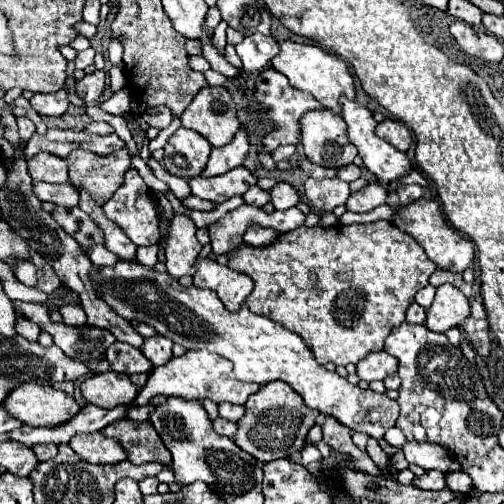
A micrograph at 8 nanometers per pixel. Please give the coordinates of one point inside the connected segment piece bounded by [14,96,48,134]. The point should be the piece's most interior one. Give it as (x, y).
(23, 108)

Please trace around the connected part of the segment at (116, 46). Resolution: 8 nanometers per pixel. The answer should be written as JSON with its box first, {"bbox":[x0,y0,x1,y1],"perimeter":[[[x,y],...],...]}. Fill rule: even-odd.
{"bbox":[108,40,122,66],"perimeter":[[[112,40],[112,42],[110,42],[110,48],[108,48],[108,58],[110,58],[112,66],[122,64],[122,44],[120,44],[118,40]]]}

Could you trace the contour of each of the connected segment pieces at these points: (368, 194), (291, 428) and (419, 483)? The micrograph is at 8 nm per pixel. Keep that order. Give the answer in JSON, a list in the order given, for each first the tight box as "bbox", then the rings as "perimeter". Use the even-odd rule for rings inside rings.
[{"bbox":[346,184,386,212],"perimeter":[[[368,184],[362,190],[350,194],[346,208],[350,212],[368,212],[380,204],[386,204],[386,188],[380,184]]]},{"bbox":[234,382,320,462],"perimeter":[[[272,382],[260,388],[260,392],[252,394],[246,402],[246,416],[238,422],[238,432],[234,436],[234,442],[254,458],[262,462],[270,462],[276,458],[288,458],[296,450],[304,446],[308,430],[316,424],[316,418],[320,414],[304,404],[288,384]]]},{"bbox":[412,470,446,490],"perimeter":[[[426,470],[422,476],[416,476],[412,480],[412,486],[422,490],[442,490],[446,486],[446,480],[440,470]]]}]

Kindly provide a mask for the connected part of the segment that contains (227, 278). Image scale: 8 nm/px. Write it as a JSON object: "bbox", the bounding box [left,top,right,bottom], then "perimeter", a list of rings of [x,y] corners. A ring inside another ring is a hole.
{"bbox":[194,258,254,312],"perimeter":[[[198,258],[194,270],[194,284],[198,288],[214,290],[222,304],[232,312],[240,308],[254,286],[254,282],[246,274],[230,270],[226,264],[218,264],[210,258]]]}

